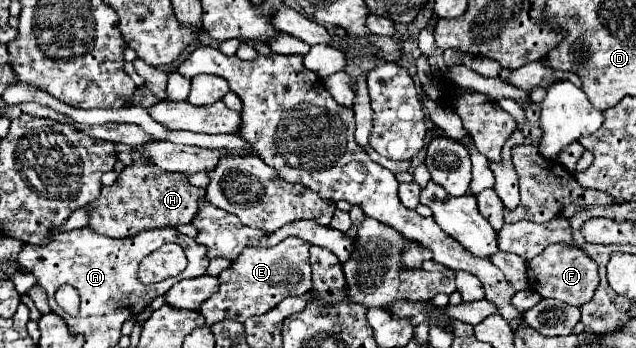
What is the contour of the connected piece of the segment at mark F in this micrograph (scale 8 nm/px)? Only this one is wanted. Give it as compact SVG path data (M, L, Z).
M551 245L541 255L527 261L527 277L529 277L531 289L537 291L541 297L559 299L559 301L565 301L575 307L589 303L599 285L595 261L591 257L587 257L581 249L563 247L563 245Z

